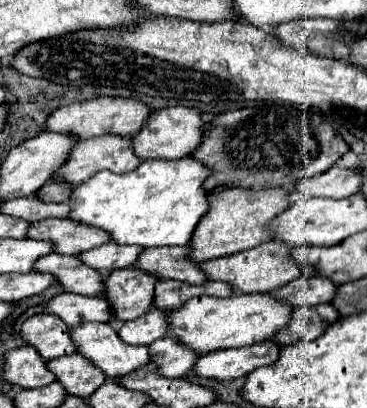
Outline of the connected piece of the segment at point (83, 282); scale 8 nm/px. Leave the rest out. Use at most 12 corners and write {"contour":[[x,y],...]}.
{"contour":[[57,252],[35,264],[65,292],[101,296],[101,276],[77,256]]}

